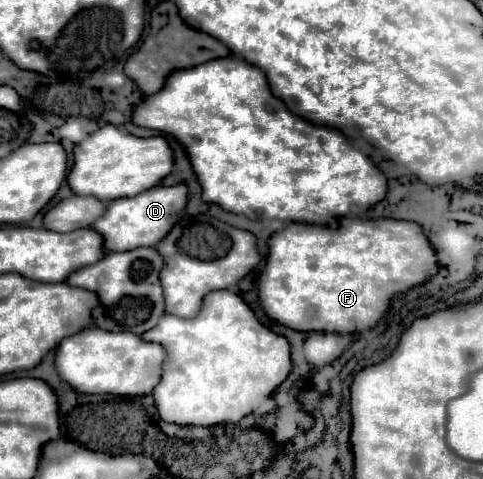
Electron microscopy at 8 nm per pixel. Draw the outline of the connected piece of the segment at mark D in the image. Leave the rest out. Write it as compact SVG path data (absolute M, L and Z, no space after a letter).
M178 183L172 187L154 187L136 197L114 199L108 203L106 213L92 225L104 237L106 251L132 251L134 247L156 247L174 223L184 217L188 205L188 187Z

